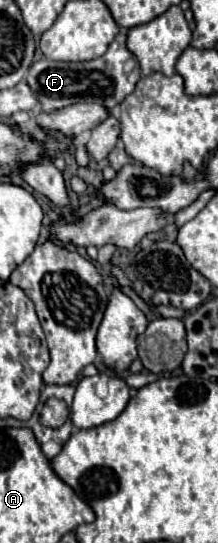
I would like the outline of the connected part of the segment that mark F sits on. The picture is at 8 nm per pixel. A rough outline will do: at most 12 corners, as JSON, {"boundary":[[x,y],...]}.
{"boundary":[[118,34],[88,62],[42,58],[26,82],[50,112],[76,102],[116,108],[140,80]]}

